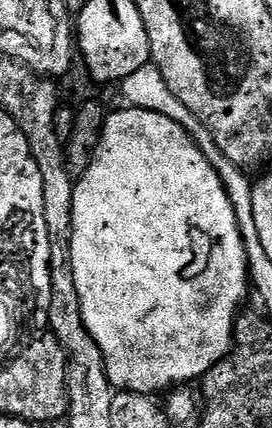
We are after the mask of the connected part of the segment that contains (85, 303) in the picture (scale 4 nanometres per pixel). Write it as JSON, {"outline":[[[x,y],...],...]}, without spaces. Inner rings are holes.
{"outline":[[[122,106],[119,112],[111,111],[107,115],[94,160],[86,173],[77,177],[74,186],[70,261],[72,278],[76,278],[76,294],[80,294],[80,314],[84,314],[84,326],[88,334],[92,334],[96,346],[100,346],[106,373],[115,389],[143,394],[165,393],[175,386],[194,382],[190,380],[197,381],[211,372],[230,352],[234,343],[234,325],[240,315],[238,307],[245,302],[246,291],[249,293],[252,288],[250,267],[246,265],[246,244],[242,241],[236,210],[232,210],[224,182],[220,182],[220,174],[212,170],[212,162],[204,158],[193,138],[179,124],[172,122],[172,118],[129,106]]]}

